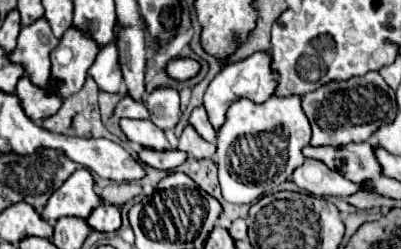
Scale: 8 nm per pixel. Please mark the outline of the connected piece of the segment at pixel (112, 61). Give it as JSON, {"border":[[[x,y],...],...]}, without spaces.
{"border":[[[118,21],[114,23],[114,39],[110,43],[106,43],[104,47],[100,47],[96,61],[92,63],[92,67],[88,69],[88,73],[96,79],[98,87],[110,93],[116,93],[122,89],[122,69],[120,69],[120,61],[118,61]]]}

